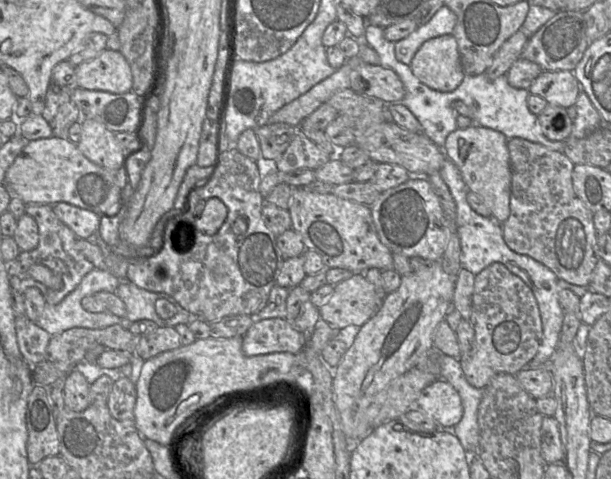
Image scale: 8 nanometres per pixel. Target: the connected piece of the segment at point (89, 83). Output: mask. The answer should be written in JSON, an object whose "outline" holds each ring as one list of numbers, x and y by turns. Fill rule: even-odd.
{"outline":[[104,49,96,57,75,67,77,87,122,94,132,91,130,65,120,51]]}

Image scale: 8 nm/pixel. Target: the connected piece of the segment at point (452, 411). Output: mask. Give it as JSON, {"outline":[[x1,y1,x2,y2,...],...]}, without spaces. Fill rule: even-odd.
{"outline":[[442,378,423,389,416,403,419,407,417,411,425,412,442,427,454,428,463,416,463,405,458,392]]}

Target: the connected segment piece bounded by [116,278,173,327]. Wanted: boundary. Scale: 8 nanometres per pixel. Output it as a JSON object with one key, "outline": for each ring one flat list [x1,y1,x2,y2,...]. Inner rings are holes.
{"outline":[[127,278,120,279,116,294,126,305,127,316,125,320,127,323,133,323,138,320,151,320,155,322,158,327,166,324,166,321,158,316,155,303,160,298,171,302,171,298,173,297,170,295,139,288]]}

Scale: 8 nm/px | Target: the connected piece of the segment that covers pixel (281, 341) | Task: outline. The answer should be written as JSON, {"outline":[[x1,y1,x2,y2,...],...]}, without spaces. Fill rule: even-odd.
{"outline":[[285,318,263,319,253,322,242,336,242,352,246,356,276,352,297,353,306,346,308,337]]}

